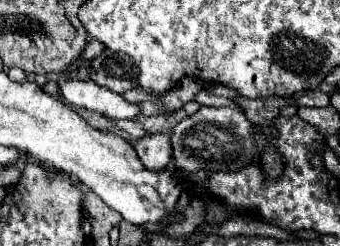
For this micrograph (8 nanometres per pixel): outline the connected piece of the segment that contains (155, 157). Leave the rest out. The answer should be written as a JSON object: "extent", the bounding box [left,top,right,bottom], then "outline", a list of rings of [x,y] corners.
{"extent":[136,134,172,170],"outline":[[[150,134],[136,142],[136,152],[148,170],[166,170],[172,162],[172,148],[168,134]]]}

